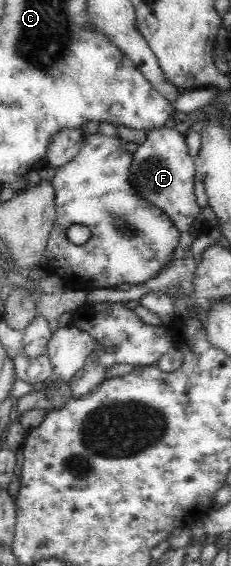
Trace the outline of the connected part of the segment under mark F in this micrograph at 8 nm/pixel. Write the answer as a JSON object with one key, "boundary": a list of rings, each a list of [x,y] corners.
{"boundary":[[[162,127],[146,133],[146,140],[132,154],[128,183],[133,193],[162,210],[176,230],[190,234],[193,240],[200,238],[209,223],[195,195],[195,161],[189,154],[186,135],[174,128]]]}

